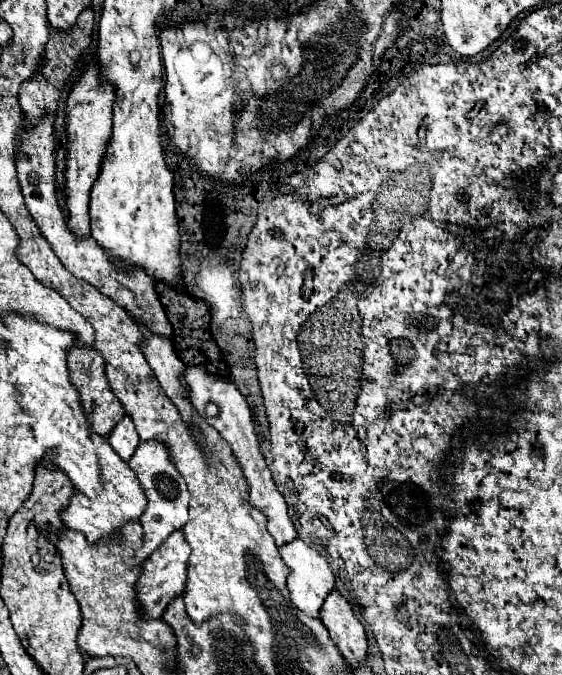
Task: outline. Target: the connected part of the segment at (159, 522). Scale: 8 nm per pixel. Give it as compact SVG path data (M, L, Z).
M159 439L153 441L143 441L137 445L135 453L129 459L129 467L135 471L135 475L139 477L143 491L147 495L149 507L143 513L143 547L137 553L137 563L145 561L161 543L167 541L167 537L175 531L181 529L187 523L187 505L189 505L189 491L187 491L187 483L181 477L181 473L177 471L175 465L171 465L171 453L167 449L167 445Z

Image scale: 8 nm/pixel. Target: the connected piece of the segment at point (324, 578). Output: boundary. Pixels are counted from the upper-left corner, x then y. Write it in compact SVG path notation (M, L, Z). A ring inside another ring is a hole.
M293 539L291 543L285 543L279 551L281 551L283 563L289 567L287 587L291 591L291 601L309 617L319 617L319 609L321 609L327 593L331 591L331 587L335 587L335 577L333 577L333 571L329 567L327 559L323 555L319 555L313 547L305 545L301 539Z

